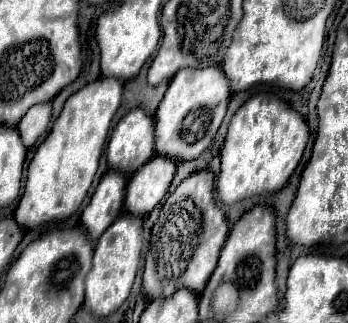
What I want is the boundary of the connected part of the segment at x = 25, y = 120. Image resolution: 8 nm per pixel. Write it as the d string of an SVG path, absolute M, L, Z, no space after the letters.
M50 101L34 105L22 117L22 121L18 123L18 131L20 131L20 137L22 137L26 147L32 147L42 135L46 135L50 117L52 117L52 103Z

